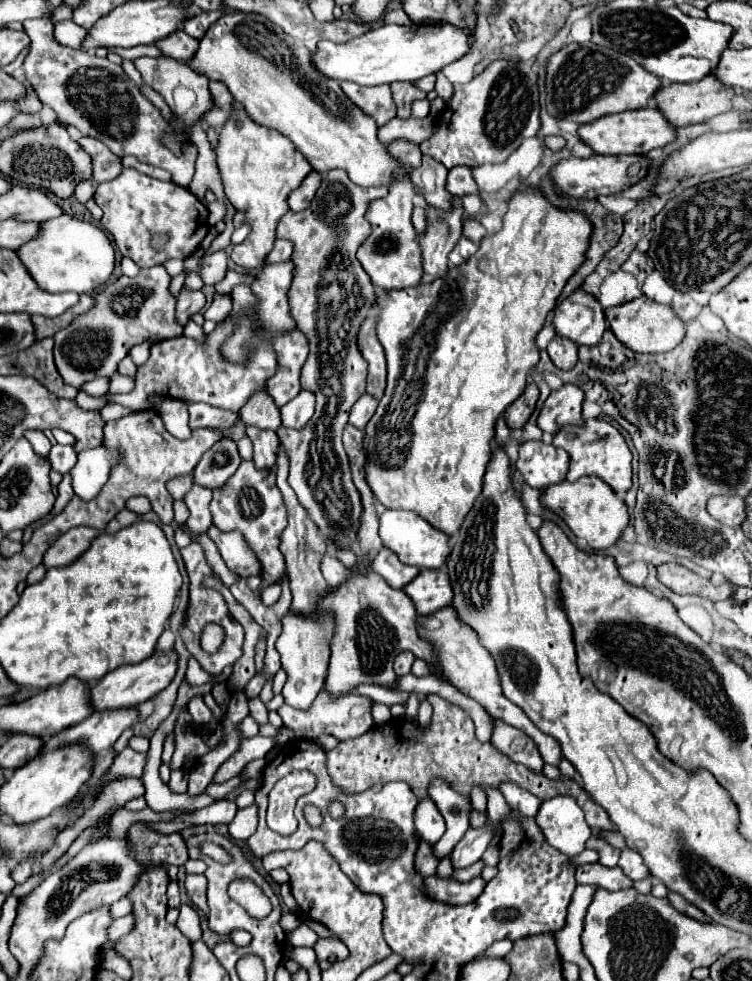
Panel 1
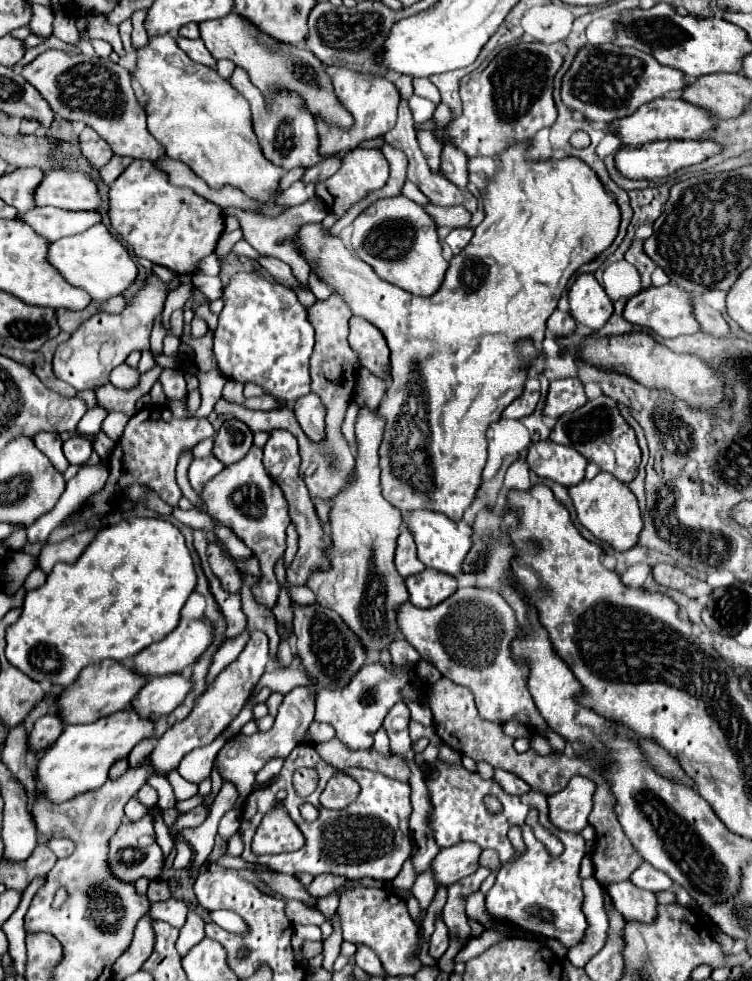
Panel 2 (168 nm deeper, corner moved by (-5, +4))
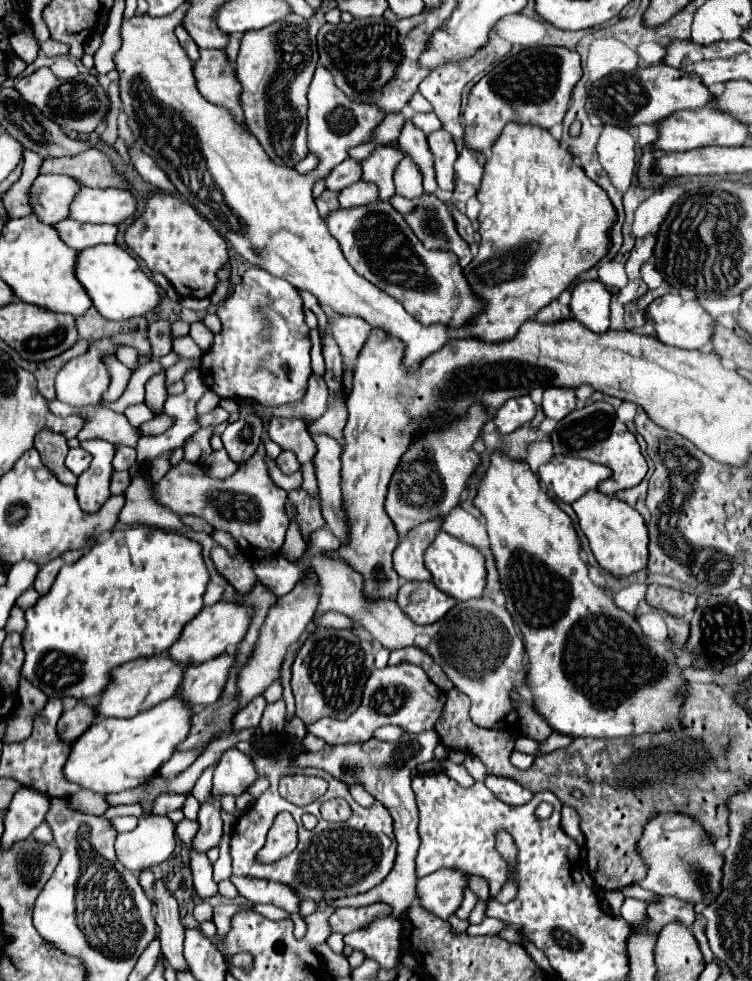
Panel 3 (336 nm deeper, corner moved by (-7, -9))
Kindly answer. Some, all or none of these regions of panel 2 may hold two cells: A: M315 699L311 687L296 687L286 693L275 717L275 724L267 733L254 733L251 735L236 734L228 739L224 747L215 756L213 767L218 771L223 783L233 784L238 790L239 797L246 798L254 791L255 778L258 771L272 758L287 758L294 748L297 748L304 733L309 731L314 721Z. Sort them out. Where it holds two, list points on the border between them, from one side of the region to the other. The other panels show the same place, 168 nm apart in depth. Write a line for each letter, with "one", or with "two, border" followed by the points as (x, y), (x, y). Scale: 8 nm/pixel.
A: one

